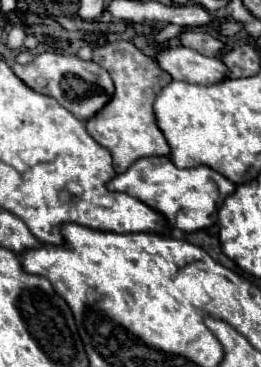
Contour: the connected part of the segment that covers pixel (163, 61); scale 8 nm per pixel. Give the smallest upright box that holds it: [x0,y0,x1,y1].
[156,47,228,85]

